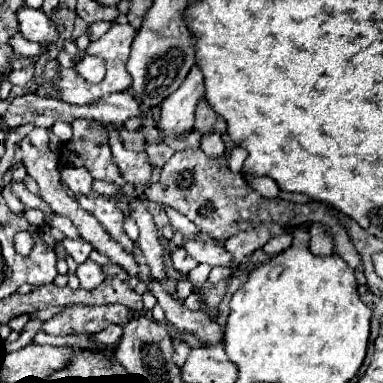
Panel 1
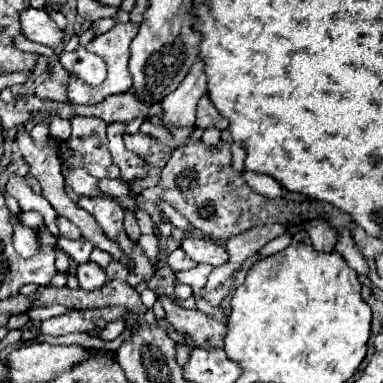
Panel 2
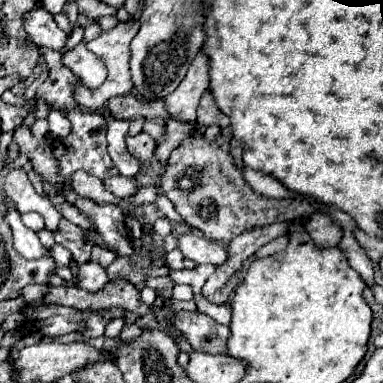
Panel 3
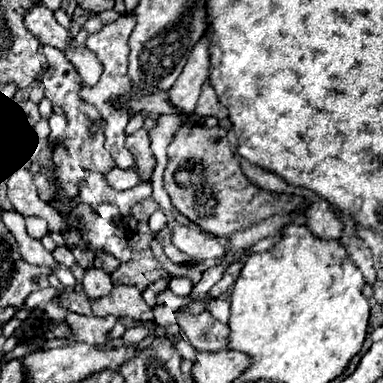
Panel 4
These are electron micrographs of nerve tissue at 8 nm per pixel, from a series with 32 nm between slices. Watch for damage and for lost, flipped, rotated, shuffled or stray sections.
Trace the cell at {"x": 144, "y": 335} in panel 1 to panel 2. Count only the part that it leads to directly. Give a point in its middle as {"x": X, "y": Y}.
{"x": 149, "y": 357}

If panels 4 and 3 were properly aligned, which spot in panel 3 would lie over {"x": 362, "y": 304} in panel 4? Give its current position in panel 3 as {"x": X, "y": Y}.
{"x": 365, "y": 309}

